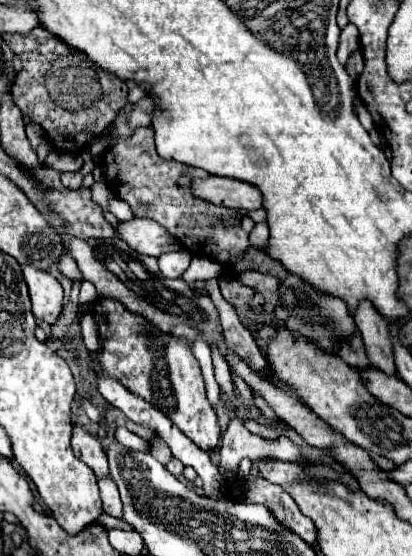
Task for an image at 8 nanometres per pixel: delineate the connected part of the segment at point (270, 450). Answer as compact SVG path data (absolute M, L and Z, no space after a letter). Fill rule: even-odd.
M232 417L230 427L222 435L222 447L220 447L220 473L228 483L238 479L238 465L244 457L252 461L258 461L262 457L296 461L298 457L302 457L302 453L300 447L292 443L288 437L278 437L276 441L264 439L260 435L250 433L242 421Z

